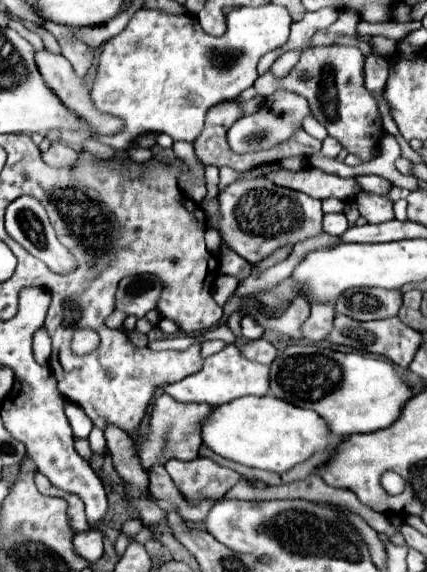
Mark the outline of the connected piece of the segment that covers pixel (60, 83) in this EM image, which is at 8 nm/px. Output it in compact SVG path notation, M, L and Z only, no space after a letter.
M39 50L35 54L35 60L39 64L39 72L43 76L43 80L47 80L47 86L63 100L63 104L67 104L67 108L75 110L83 120L87 120L93 128L99 128L101 134L119 134L123 130L123 120L119 120L117 116L111 116L111 114L105 114L105 112L99 112L91 100L91 84L87 82L87 76L77 76L71 62L61 56L61 54L51 54L49 50Z

